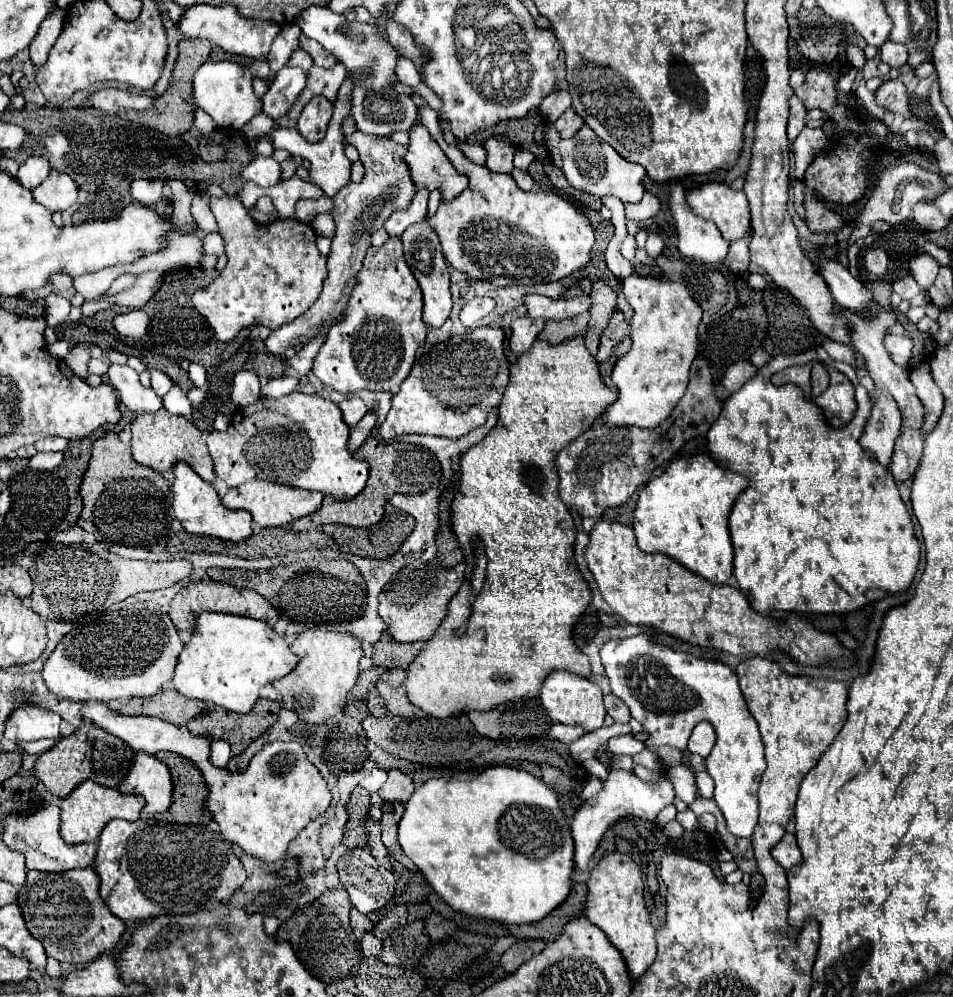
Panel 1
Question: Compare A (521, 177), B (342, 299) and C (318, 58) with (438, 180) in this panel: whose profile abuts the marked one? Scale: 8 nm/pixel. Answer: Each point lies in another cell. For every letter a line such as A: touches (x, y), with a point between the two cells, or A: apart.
A: apart
B: touches (409, 169)
C: apart

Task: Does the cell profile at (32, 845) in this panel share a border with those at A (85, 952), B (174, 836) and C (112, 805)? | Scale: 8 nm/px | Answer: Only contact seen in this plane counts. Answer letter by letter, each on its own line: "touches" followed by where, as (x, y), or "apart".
A: touches (60, 871)
B: touches (95, 853)
C: touches (62, 837)

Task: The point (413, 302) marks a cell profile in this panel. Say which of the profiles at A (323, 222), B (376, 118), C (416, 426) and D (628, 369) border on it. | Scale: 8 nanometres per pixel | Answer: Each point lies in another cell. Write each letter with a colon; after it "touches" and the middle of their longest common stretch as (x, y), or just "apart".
A: apart
B: apart
C: touches (409, 372)
D: apart

